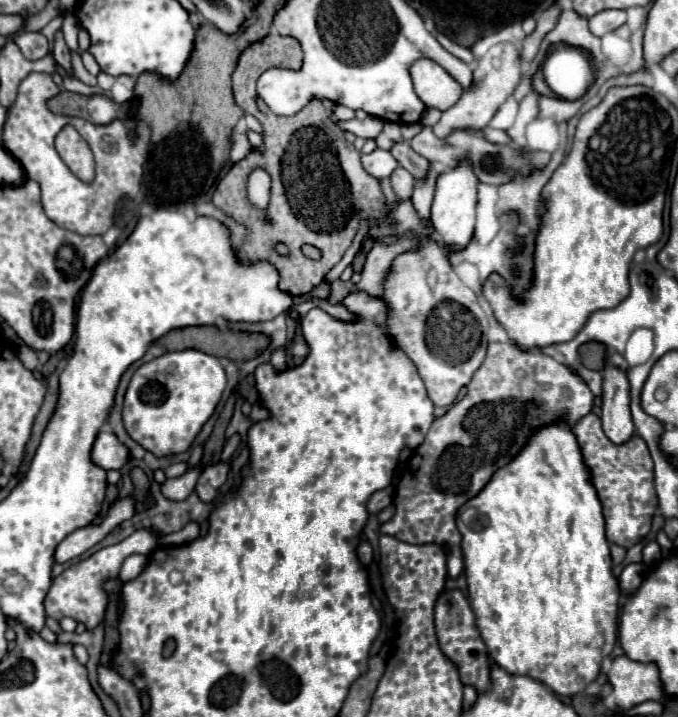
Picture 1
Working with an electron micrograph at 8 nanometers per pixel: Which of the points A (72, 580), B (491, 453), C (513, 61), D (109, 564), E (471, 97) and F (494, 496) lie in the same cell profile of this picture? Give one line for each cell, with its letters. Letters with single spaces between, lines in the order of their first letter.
A D
B
C E
F

